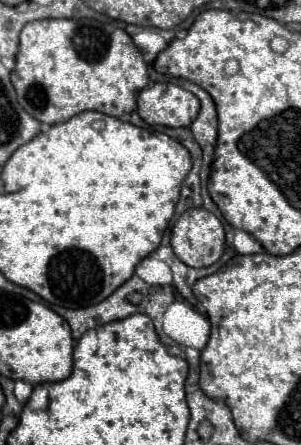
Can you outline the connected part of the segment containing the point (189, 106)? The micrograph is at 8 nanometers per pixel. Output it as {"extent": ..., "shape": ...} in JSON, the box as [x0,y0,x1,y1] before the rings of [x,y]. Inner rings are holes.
{"extent":[137,83,199,127],"shape":[[[153,83],[139,93],[137,113],[149,125],[189,127],[199,113],[199,99],[175,83]]]}

